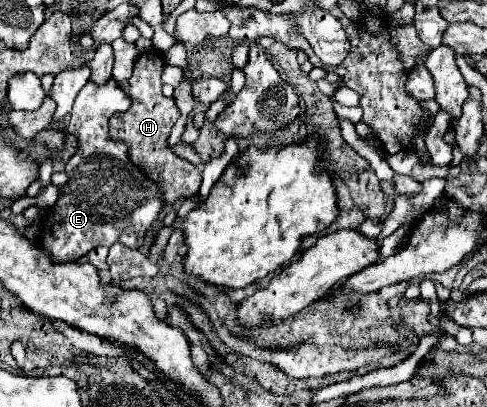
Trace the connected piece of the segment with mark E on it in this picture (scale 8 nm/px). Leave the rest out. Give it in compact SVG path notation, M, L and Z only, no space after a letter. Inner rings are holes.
M113 79L105 85L87 83L73 103L67 133L75 135L77 151L65 165L65 173L69 175L67 185L61 189L57 203L45 209L41 217L41 237L37 239L37 247L49 253L53 263L77 261L91 249L99 245L111 247L117 241L139 249L145 231L165 207L159 183L149 179L147 173L129 159L127 143L115 141L109 135L109 117L125 112L130 106L131 97L125 95Z

